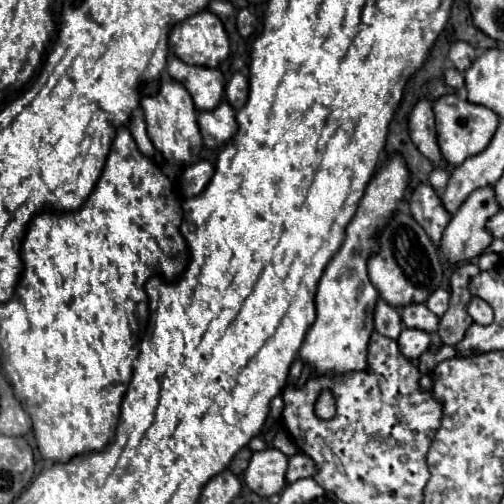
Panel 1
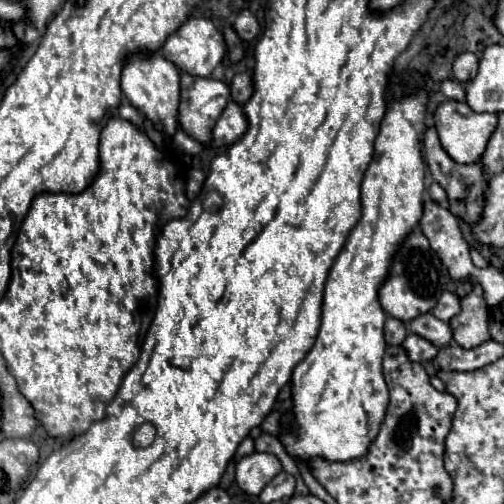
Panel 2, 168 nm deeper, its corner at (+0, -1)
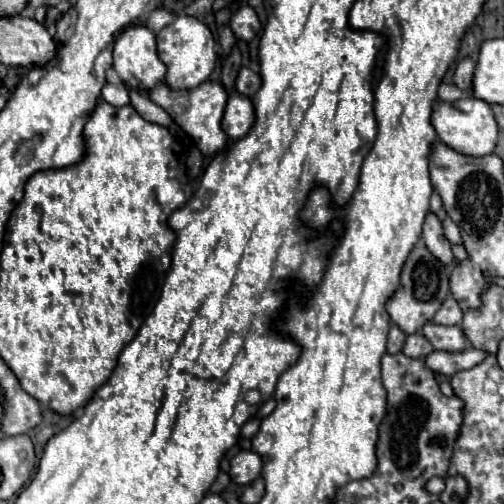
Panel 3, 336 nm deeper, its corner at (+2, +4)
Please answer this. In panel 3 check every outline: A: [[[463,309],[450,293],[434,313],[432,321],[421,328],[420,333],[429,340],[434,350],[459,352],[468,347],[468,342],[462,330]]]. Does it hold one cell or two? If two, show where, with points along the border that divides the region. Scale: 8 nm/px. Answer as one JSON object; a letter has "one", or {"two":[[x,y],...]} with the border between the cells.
{"A":{"two":[[432,321],[443,325],[460,326]]}}

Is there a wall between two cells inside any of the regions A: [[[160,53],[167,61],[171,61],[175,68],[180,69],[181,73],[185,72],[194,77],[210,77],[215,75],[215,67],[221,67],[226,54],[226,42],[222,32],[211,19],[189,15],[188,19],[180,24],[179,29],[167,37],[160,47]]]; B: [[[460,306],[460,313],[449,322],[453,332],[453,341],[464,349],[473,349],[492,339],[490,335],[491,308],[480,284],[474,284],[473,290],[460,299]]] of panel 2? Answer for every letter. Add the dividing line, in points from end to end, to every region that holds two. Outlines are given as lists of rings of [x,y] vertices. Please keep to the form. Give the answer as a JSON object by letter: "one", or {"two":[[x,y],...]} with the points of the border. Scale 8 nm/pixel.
{"A":"one","B":"one"}

